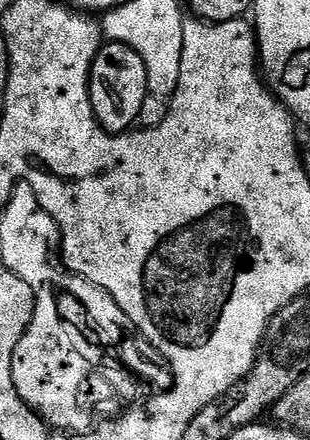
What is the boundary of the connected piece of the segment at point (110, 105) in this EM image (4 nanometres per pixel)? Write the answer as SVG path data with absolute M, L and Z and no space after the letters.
M106 41L89 69L91 108L100 126L109 134L124 134L134 129L139 108L143 108L143 100L149 94L147 68L139 52L127 48L127 44Z

